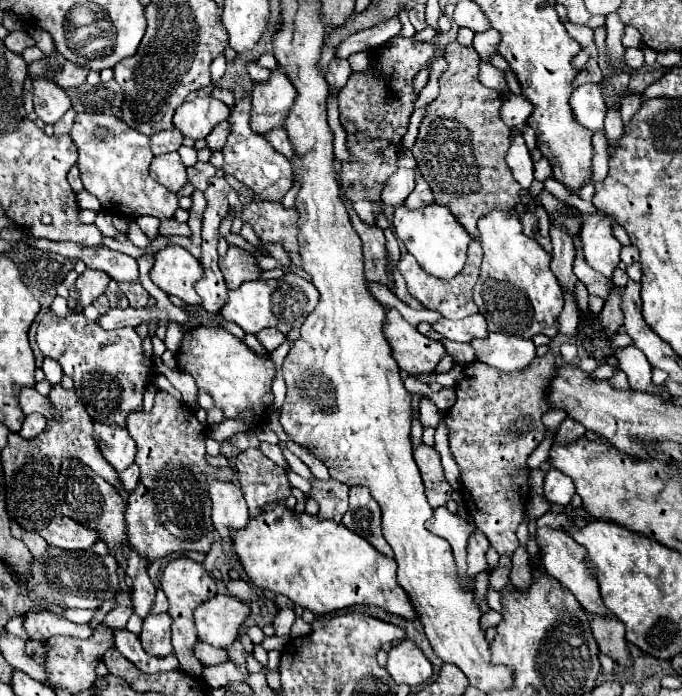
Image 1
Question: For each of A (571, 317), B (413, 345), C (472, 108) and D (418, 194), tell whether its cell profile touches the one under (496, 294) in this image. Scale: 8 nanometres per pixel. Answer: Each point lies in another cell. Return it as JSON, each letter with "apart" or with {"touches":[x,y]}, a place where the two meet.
{"A":{"touches":[561,311]},"B":"apart","C":{"touches":[487,213]},"D":"apart"}

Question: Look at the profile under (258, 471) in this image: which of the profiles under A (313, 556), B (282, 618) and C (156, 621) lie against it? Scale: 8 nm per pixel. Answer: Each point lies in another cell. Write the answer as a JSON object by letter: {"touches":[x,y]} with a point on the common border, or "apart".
{"A":{"touches":[265,507]},"B":"apart","C":"apart"}

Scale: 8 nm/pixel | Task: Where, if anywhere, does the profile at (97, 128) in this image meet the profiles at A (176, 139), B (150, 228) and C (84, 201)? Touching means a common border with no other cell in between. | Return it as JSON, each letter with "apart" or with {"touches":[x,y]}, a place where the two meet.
{"A":{"touches":[150,147]},"B":{"touches":[149,215]},"C":{"touches":[95,196]}}

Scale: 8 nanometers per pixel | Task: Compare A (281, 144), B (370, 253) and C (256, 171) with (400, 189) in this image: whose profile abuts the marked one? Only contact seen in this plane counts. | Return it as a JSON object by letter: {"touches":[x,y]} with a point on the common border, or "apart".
{"A":"apart","B":"apart","C":"apart"}

